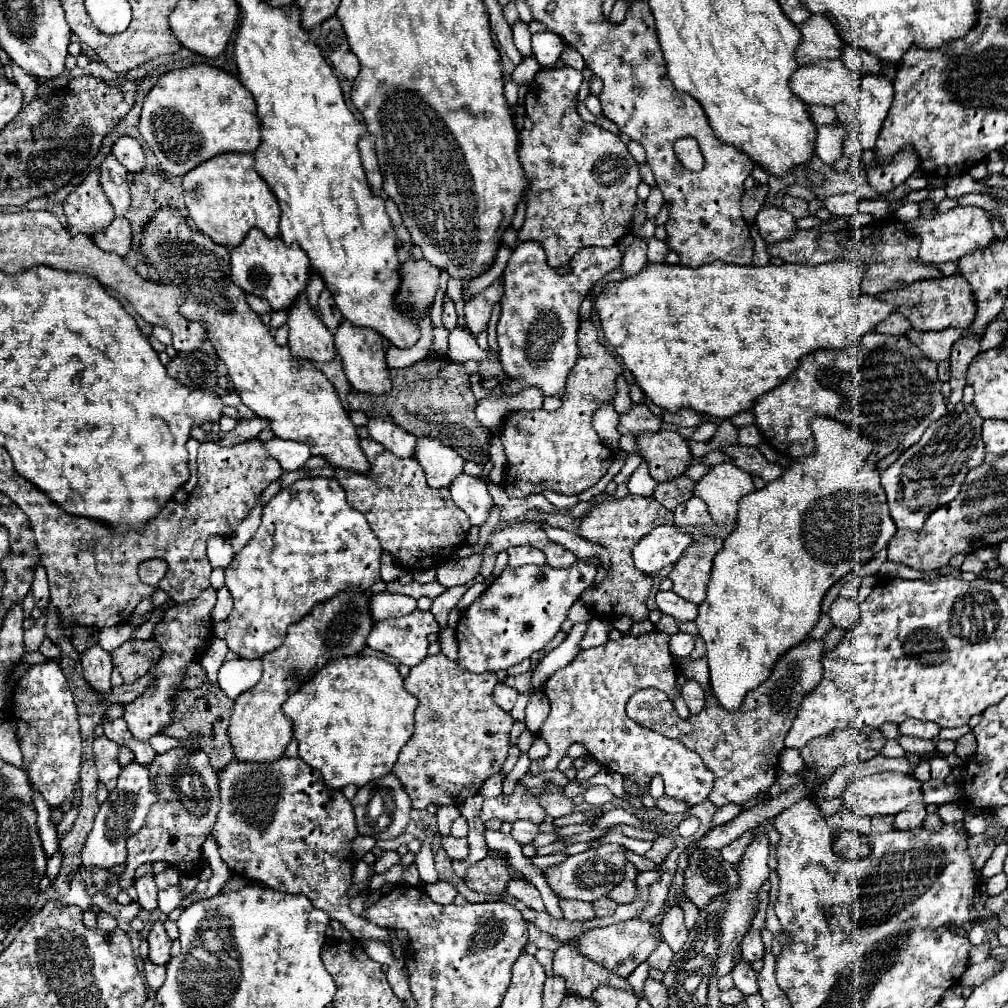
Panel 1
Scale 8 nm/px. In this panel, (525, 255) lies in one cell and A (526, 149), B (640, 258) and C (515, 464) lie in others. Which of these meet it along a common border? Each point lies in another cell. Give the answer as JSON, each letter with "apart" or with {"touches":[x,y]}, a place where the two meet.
{"A":{"touches":[542,248]},"B":{"touches":[621,260]},"C":{"touches":[576,361]}}

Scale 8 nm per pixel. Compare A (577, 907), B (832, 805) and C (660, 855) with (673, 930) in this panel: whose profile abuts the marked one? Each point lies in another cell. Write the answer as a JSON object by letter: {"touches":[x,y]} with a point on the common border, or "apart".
{"A":"apart","B":"apart","C":"apart"}

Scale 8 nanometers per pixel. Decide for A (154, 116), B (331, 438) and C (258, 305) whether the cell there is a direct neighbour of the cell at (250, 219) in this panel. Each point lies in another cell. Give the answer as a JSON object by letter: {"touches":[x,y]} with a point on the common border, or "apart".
{"A":{"touches":[215,156]},"B":{"touches":[206,235]},"C":"apart"}

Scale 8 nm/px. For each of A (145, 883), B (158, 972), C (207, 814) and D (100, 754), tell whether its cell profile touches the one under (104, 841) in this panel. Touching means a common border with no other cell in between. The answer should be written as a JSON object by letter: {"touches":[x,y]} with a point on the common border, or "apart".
{"A":"apart","B":"apart","C":{"touches":[146,815]},"D":{"touches":[117,780]}}

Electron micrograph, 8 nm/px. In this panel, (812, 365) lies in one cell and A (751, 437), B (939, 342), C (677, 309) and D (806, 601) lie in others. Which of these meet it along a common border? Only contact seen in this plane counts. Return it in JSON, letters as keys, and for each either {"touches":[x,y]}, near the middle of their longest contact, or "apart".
{"A":{"touches":[759,431]},"B":{"touches":[920,350]},"C":{"touches":[805,356]},"D":{"touches":[835,421]}}

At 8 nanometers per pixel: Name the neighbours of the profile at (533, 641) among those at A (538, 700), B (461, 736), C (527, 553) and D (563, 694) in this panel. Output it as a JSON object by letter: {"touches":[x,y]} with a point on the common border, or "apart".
{"A":"apart","B":{"touches":[473,672]},"C":{"touches":[527,564]},"D":"apart"}

